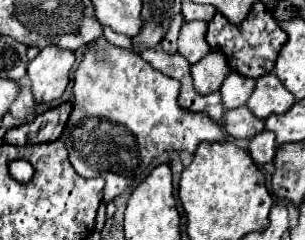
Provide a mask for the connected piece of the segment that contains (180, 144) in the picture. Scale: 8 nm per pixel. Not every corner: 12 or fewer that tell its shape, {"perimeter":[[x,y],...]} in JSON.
{"perimeter":[[103,36],[61,140],[105,202],[169,150],[225,142],[177,80]]}

